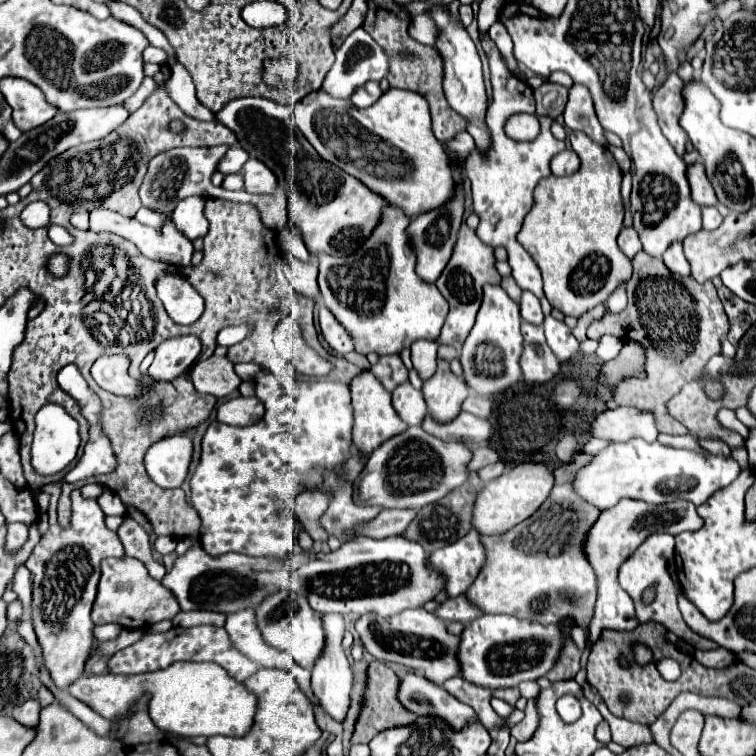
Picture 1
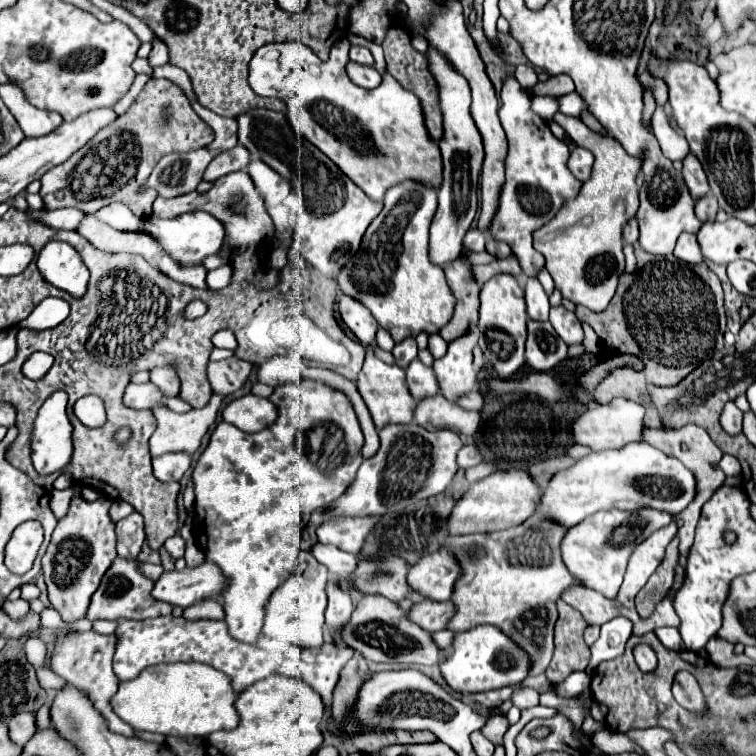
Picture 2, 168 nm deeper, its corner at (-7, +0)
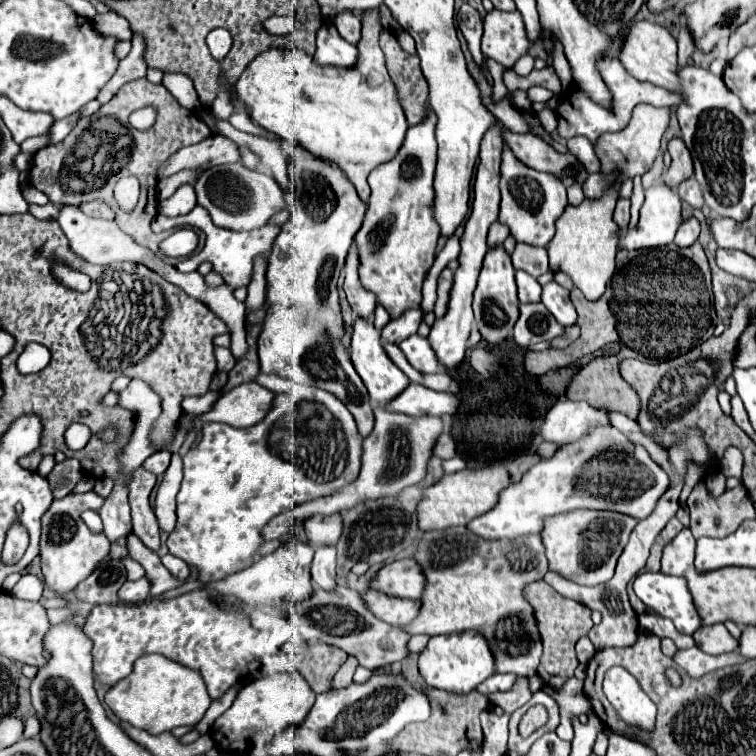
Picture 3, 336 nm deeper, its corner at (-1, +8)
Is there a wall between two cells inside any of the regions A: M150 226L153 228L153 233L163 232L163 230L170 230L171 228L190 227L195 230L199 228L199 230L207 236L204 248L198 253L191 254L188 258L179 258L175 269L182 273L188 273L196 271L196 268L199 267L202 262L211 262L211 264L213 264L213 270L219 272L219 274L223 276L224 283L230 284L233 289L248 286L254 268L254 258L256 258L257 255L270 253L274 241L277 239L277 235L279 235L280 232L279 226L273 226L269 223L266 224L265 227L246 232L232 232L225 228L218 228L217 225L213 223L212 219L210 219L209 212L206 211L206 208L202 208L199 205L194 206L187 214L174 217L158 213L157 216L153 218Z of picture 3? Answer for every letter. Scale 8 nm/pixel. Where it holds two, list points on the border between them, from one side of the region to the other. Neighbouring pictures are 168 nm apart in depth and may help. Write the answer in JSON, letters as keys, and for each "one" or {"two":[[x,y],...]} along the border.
{"A":"one"}

